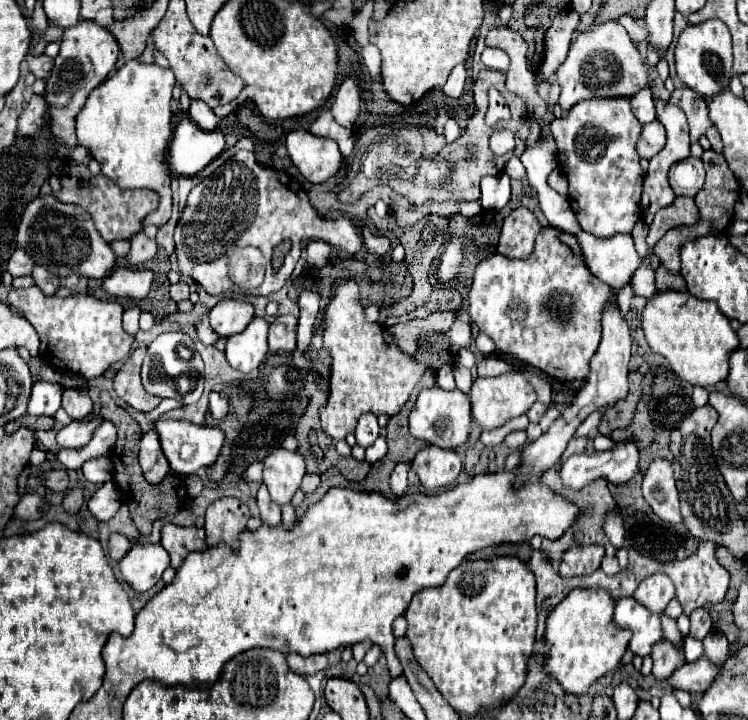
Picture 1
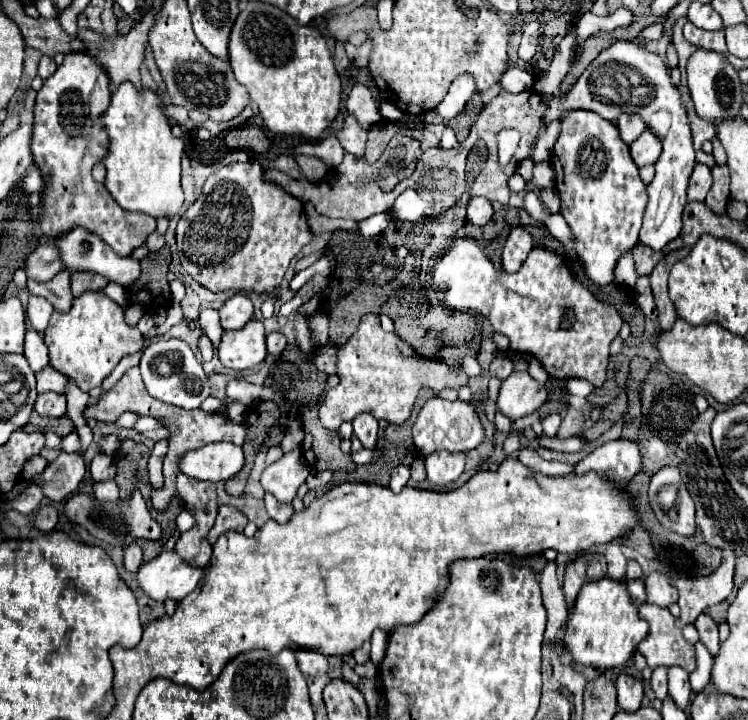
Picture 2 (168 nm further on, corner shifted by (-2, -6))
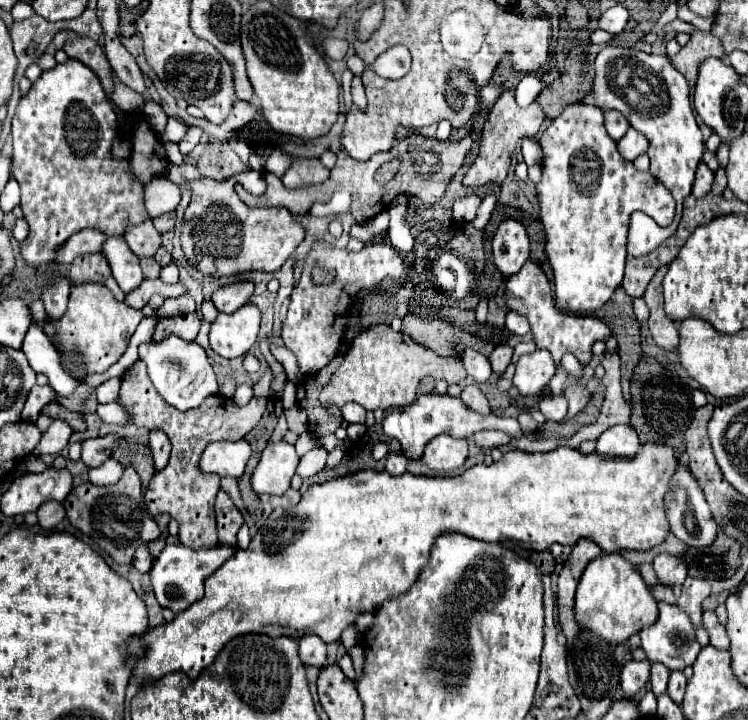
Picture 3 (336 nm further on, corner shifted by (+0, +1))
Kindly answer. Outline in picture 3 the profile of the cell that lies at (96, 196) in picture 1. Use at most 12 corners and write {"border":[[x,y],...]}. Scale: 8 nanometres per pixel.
{"border":[[90,67],[44,71],[12,119],[32,265],[148,219]]}

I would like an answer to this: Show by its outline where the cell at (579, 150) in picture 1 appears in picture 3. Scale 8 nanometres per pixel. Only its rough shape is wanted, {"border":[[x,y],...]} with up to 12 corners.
{"border":[[602,111],[542,133],[536,183],[562,311],[620,287],[630,215],[674,199],[618,155]]}

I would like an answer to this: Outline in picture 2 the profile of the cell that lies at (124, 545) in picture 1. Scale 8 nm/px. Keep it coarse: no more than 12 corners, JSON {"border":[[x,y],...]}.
{"border":[[138,544],[124,548],[124,568],[136,572],[142,564]]}

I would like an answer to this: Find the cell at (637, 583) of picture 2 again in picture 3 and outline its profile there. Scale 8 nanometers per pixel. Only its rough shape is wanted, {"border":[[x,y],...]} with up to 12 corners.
{"border":[[668,585],[652,587],[658,601],[676,605],[676,597]]}

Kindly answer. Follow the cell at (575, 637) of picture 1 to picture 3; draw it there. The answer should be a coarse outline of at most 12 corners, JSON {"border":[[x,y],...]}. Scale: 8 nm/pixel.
{"border":[[620,553],[590,561],[580,625],[618,645],[658,619],[658,603]]}

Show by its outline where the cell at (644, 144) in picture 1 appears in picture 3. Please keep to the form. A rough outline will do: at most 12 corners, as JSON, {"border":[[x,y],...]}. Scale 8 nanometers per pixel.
{"border":[[632,127],[616,145],[626,161],[646,153],[646,137]]}

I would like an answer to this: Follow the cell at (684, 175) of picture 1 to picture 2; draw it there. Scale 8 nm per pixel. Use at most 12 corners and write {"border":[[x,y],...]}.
{"border":[[696,164],[688,200],[702,202],[712,186],[710,168]]}

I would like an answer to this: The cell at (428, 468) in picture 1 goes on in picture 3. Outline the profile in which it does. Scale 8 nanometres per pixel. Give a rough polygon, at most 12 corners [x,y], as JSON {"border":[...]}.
{"border":[[438,435],[422,461],[434,471],[456,471],[468,457],[466,439]]}

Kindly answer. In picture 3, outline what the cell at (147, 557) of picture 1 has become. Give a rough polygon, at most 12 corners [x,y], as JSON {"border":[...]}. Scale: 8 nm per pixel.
{"border":[[166,545],[150,569],[158,603],[182,613],[236,547]]}

